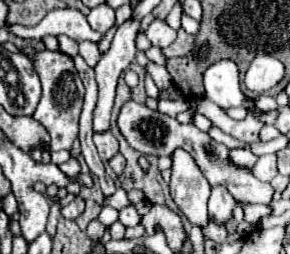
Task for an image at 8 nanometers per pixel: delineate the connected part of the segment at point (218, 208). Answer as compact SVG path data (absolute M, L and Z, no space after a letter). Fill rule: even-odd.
M213 187L209 197L209 217L217 225L225 225L233 217L233 209L237 207L237 201L229 195L225 187Z

